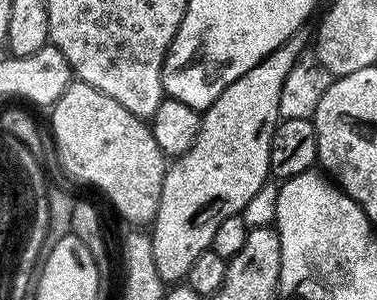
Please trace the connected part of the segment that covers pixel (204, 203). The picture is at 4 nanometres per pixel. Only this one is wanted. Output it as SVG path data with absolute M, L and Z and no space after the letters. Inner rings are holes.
M300 27L290 39L279 45L279 49L263 57L259 65L247 69L243 77L231 81L231 85L227 85L227 89L223 89L223 93L219 93L219 97L215 97L213 104L202 114L195 145L187 153L176 156L166 166L159 209L151 224L155 269L159 269L159 277L164 279L166 284L176 284L188 276L191 265L195 265L199 253L212 248L213 238L220 223L227 221L227 217L242 214L247 201L251 201L251 197L255 197L255 193L259 193L259 189L270 178L271 137L281 119L279 99L282 96L283 83L295 67L295 63L306 54L308 47L305 46L308 43L310 46L310 28Z

